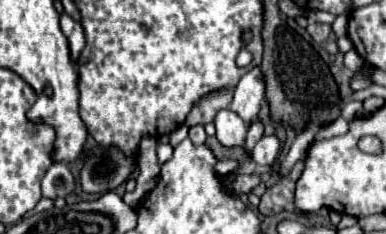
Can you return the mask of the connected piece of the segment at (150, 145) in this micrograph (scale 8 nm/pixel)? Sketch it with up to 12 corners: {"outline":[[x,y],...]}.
{"outline":[[142,138],[136,189],[123,196],[136,207],[160,179],[156,138]]}

